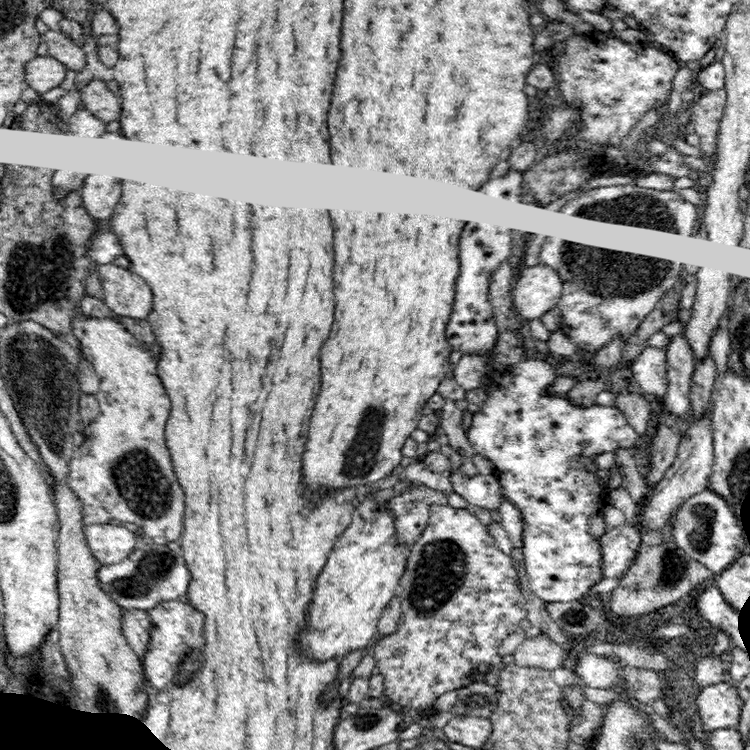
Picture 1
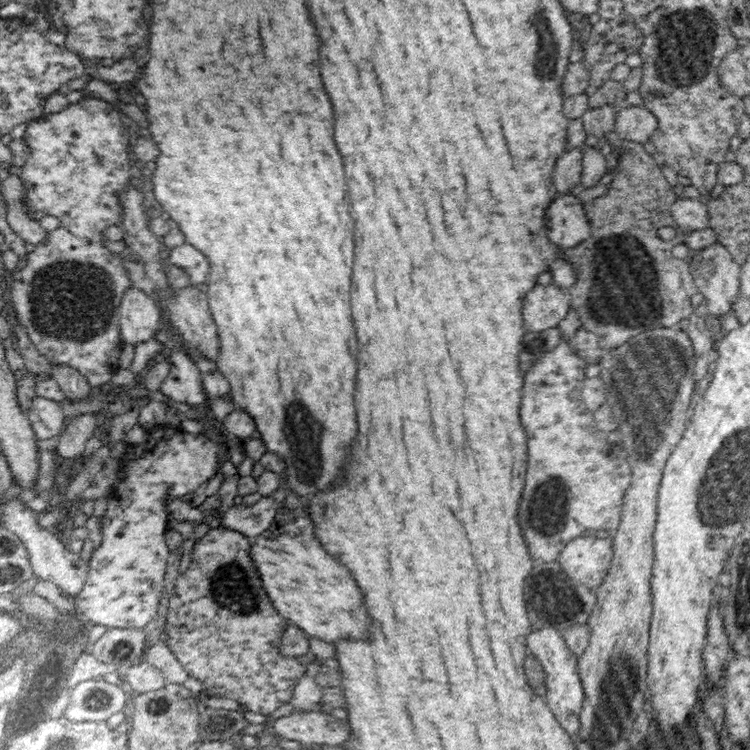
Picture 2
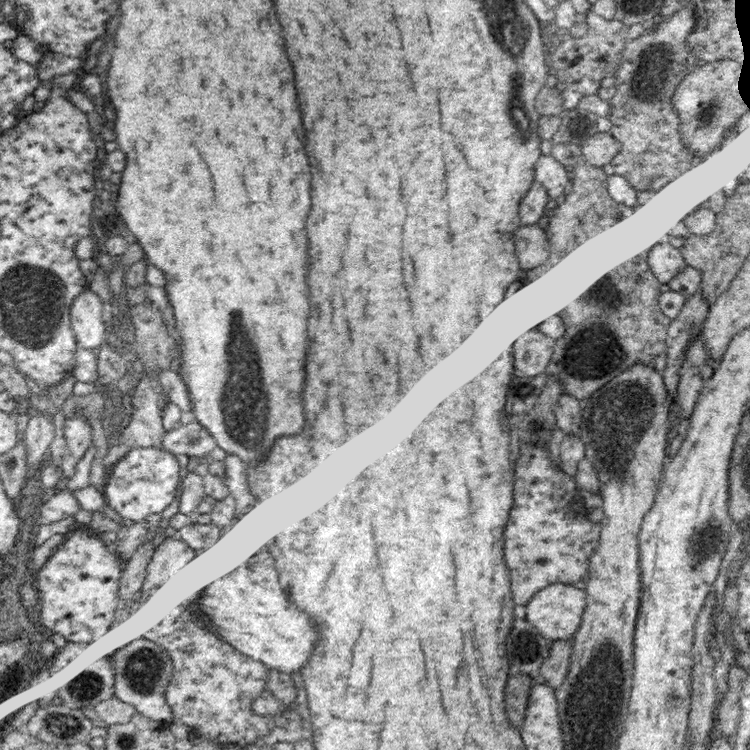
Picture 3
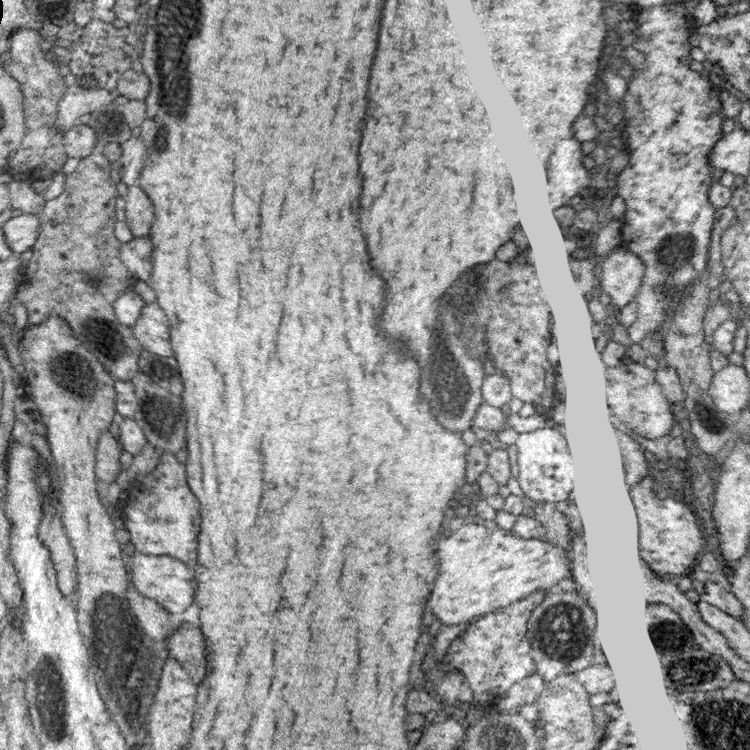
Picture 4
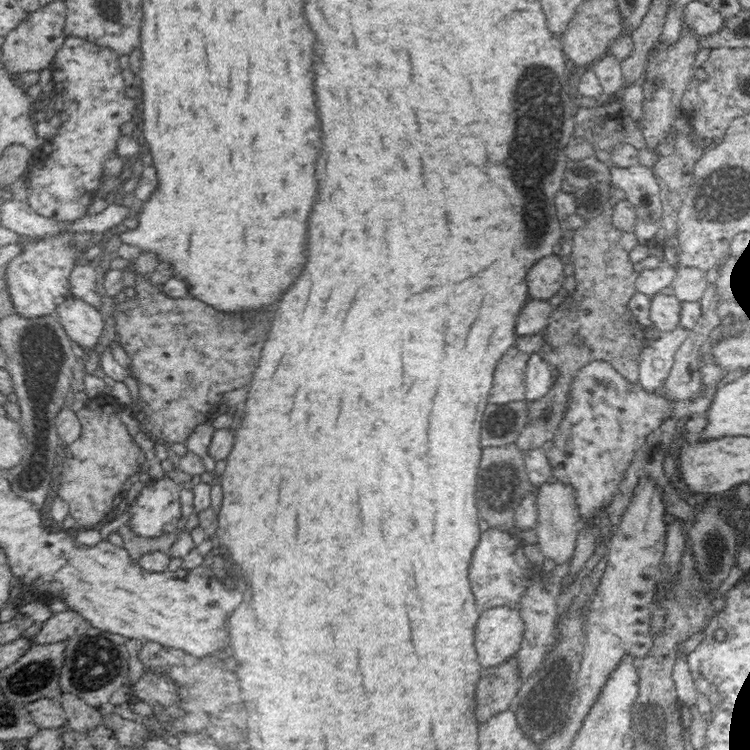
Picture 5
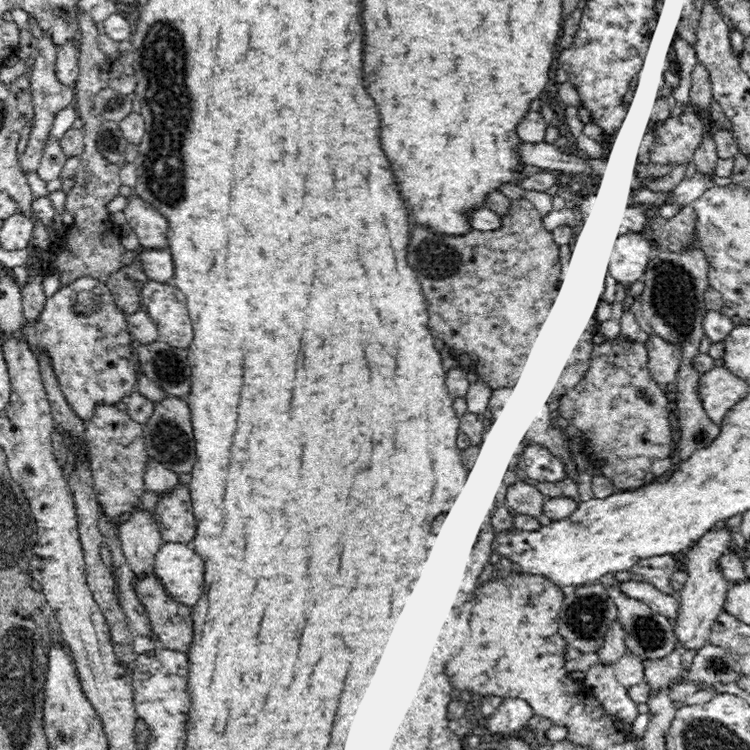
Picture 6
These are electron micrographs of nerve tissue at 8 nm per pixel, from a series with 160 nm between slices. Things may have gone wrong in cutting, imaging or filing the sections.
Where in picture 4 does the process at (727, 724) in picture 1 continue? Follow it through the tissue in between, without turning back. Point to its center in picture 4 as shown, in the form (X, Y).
(745, 644)

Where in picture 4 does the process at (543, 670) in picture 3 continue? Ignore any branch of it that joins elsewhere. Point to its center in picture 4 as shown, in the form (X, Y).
(153, 621)

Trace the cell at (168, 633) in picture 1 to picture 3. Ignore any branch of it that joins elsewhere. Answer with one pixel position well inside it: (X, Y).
(541, 732)

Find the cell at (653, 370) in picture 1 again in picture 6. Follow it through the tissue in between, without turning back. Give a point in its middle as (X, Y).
(720, 389)

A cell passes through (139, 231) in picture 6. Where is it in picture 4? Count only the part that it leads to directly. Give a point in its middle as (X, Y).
(138, 213)

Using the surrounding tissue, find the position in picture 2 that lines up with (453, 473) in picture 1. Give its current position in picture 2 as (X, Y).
(224, 504)

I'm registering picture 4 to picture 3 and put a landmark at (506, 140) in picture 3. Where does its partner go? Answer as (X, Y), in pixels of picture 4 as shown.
(178, 134)

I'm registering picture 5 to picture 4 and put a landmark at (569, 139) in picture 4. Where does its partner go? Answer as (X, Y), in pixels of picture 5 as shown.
(144, 198)

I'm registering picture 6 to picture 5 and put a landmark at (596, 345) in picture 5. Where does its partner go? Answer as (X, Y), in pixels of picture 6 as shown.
(84, 273)

